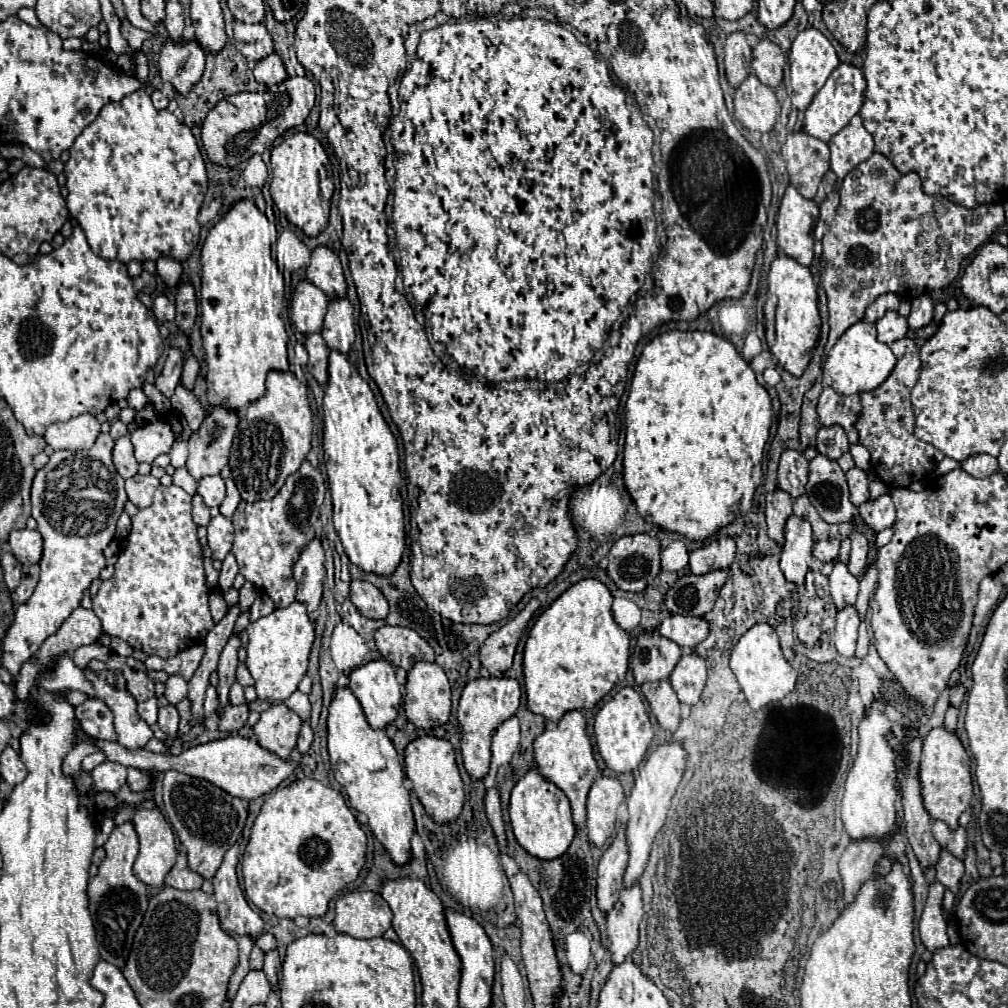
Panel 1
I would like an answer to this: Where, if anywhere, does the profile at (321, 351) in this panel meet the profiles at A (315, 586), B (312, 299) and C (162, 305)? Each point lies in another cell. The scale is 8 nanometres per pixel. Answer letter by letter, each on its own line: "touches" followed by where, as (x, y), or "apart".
A: apart
B: touches (312, 332)
C: apart

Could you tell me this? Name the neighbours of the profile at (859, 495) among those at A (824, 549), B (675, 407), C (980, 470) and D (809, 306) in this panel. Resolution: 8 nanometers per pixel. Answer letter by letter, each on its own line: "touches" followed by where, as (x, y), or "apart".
A: apart
B: apart
C: apart
D: apart

